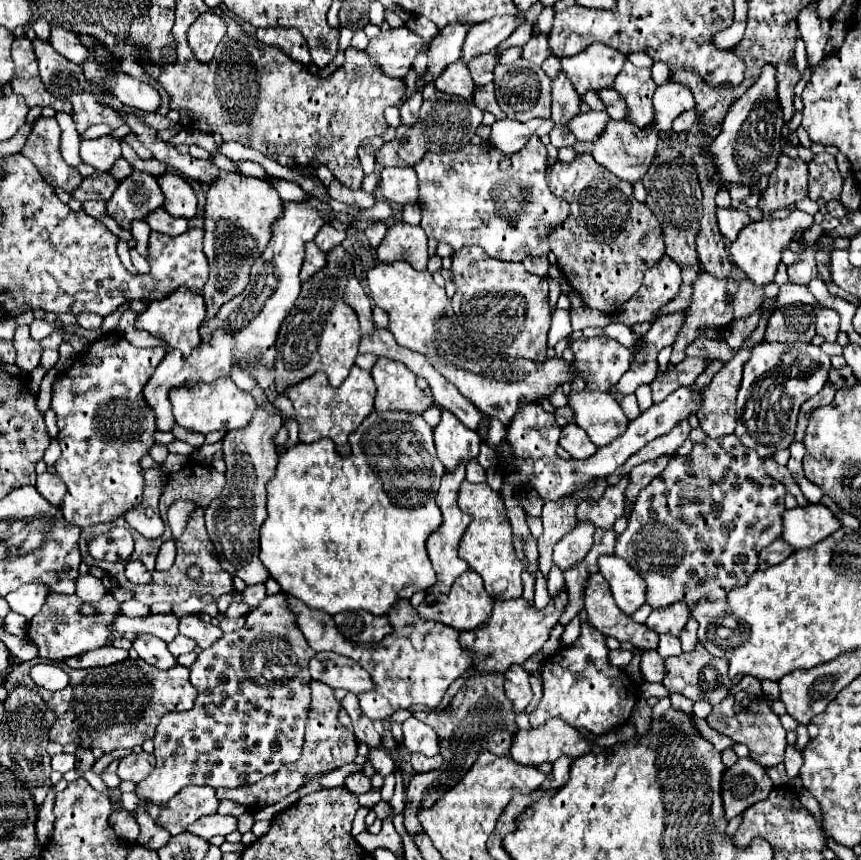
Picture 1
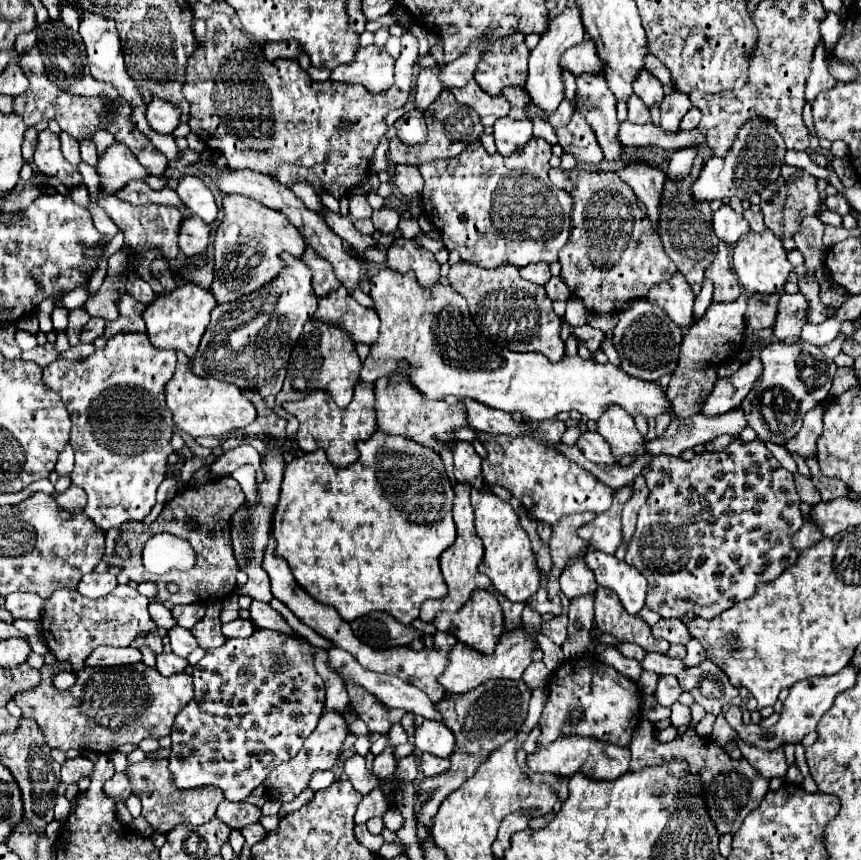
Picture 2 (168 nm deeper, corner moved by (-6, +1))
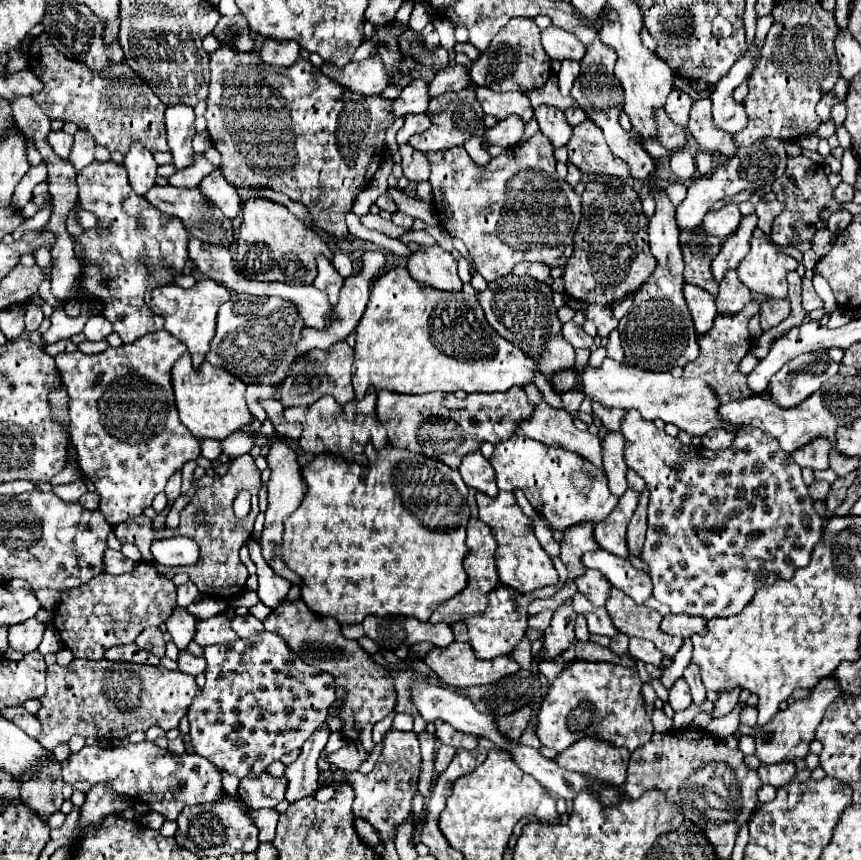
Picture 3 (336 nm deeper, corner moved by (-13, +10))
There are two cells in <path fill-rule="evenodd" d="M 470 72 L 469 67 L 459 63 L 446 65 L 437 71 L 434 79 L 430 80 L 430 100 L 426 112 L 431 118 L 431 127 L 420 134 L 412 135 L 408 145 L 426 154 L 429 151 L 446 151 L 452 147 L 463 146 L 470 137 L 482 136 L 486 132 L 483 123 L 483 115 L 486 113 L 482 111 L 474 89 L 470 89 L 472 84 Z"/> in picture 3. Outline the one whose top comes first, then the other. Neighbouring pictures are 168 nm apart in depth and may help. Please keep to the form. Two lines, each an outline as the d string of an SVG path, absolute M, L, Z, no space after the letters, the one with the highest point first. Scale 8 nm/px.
M459 63L446 65L446 67L437 71L434 79L430 80L430 98L438 97L445 92L461 91L461 89L470 87L472 84L470 72L471 69L469 67L465 67L465 65L460 65Z
M470 87L461 89L461 91L445 92L438 97L430 98L426 113L431 118L430 129L412 135L408 142L408 145L426 154L429 151L446 151L452 147L463 146L470 137L482 136L487 130L483 123L483 115L486 113L482 111L474 89L470 89Z

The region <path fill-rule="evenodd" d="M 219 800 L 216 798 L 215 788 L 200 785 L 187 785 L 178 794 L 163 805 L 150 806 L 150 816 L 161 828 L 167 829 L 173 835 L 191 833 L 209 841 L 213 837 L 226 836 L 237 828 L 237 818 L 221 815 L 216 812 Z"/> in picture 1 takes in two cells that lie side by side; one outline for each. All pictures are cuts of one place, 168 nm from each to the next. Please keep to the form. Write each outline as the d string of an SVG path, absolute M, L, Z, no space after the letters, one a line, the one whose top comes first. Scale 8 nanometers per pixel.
M187 785L163 805L150 806L150 816L172 836L180 835L200 817L217 813L218 804L215 788Z
M214 813L200 817L199 821L195 821L187 828L187 833L195 834L197 837L209 841L213 837L226 836L237 828L237 818L229 815L221 815Z

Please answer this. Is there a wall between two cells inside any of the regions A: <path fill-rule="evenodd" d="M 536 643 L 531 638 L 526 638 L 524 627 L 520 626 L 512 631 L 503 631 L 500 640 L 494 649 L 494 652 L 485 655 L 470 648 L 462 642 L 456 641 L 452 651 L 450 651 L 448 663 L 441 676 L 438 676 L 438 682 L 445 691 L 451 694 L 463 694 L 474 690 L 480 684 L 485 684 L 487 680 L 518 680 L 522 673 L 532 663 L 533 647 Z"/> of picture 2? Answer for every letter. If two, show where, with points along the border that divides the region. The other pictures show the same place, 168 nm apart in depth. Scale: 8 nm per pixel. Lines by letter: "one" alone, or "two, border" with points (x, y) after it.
A: one

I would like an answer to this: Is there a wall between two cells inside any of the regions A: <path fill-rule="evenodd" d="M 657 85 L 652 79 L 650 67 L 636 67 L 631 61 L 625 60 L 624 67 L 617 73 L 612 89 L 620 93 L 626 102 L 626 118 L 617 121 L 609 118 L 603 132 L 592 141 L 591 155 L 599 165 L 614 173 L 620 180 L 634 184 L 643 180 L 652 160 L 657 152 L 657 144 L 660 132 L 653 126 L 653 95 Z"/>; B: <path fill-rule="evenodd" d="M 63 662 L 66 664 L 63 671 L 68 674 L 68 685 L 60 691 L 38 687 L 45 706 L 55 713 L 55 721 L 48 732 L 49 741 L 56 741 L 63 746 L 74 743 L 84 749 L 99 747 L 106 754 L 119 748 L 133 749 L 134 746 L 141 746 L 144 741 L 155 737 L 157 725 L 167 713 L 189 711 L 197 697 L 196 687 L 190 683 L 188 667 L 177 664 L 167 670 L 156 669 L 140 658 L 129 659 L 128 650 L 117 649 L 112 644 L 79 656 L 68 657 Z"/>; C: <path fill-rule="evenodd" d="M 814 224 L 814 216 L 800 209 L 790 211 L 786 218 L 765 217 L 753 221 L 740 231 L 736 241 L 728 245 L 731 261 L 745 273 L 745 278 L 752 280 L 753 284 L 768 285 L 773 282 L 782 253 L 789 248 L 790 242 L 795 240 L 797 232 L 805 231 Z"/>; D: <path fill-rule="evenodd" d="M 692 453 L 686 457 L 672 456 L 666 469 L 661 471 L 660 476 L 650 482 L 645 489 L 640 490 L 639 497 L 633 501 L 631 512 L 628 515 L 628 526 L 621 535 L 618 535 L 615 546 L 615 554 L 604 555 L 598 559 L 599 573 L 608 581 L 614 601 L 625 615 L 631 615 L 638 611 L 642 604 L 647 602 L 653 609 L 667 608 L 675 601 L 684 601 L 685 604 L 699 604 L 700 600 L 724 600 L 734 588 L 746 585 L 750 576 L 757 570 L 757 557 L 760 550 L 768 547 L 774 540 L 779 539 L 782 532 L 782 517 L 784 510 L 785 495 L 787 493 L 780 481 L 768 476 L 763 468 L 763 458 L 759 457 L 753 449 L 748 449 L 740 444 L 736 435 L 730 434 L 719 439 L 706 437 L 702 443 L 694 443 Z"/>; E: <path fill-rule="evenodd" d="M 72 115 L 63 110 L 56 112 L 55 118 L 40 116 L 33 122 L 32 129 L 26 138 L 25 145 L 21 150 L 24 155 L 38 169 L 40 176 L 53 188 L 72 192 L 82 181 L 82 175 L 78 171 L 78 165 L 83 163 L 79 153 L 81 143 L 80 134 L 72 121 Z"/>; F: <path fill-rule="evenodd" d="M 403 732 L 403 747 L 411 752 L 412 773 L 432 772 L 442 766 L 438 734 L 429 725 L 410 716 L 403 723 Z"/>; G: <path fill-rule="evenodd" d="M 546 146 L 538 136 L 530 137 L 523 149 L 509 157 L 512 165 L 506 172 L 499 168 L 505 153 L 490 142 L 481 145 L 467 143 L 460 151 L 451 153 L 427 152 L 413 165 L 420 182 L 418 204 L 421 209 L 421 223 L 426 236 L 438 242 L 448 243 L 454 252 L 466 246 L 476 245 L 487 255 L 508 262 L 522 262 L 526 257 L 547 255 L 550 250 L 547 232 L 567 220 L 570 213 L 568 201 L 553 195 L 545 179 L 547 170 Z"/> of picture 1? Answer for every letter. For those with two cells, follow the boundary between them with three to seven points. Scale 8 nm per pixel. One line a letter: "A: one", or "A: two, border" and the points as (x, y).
A: two, border (624, 120), (641, 128), (645, 125), (651, 125)
B: two, border (128, 658), (104, 666), (87, 668), (66, 666)
C: one
D: two, border (615, 554), (623, 558), (644, 581), (645, 601)
E: two, border (55, 117), (60, 129), (60, 155), (71, 166), (76, 168)
F: two, border (438, 752), (433, 756), (425, 756), (417, 752), (411, 753)
G: one

